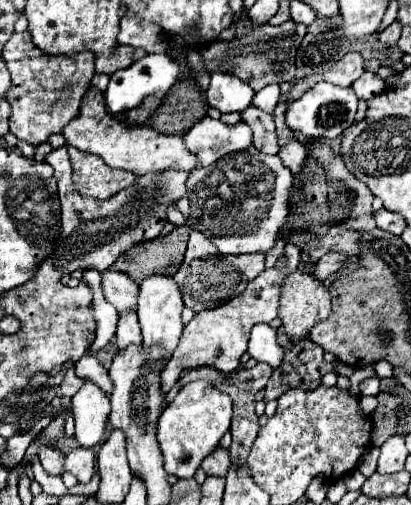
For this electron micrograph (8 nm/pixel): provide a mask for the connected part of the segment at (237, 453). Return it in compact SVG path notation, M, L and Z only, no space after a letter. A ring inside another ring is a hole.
M256 364L254 368L246 370L246 368L240 368L240 370L234 370L234 372L220 372L216 368L194 368L194 370L188 370L182 378L180 378L180 386L186 386L188 382L192 380L208 380L212 386L216 386L218 390L226 392L232 402L234 402L234 418L232 418L232 446L230 446L230 456L232 456L232 464L242 464L252 448L252 442L256 440L258 436L258 430L260 430L260 424L258 424L258 416L254 412L254 396L258 390L262 390L268 382L272 374L272 368L266 366L266 364Z

